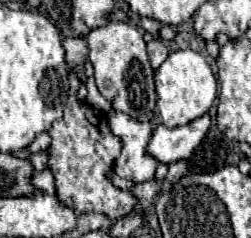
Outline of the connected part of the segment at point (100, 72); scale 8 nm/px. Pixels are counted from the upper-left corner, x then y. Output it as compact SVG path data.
M110 22L108 26L96 28L86 38L90 48L90 62L94 66L94 78L100 94L112 104L112 110L124 112L130 118L138 122L158 122L158 110L156 110L156 90L154 90L154 70L150 66L148 54L146 54L146 42L138 28L126 24L126 22Z

